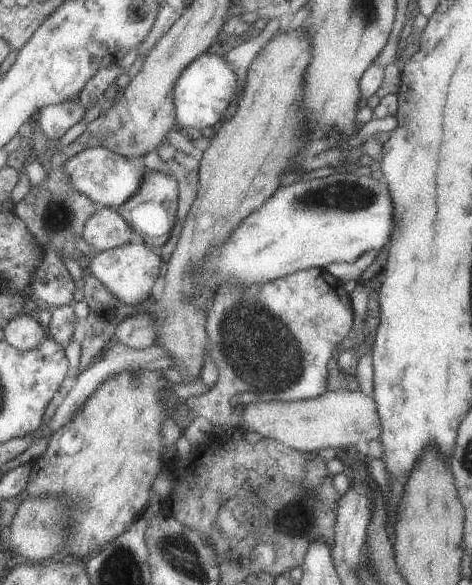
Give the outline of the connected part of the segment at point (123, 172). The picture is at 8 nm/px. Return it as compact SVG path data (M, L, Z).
M93 147L71 158L67 162L65 170L71 176L73 186L78 188L79 192L90 196L99 208L119 208L141 190L143 182L147 178L148 168L135 166L129 158L126 158L126 155L120 155L110 148Z

